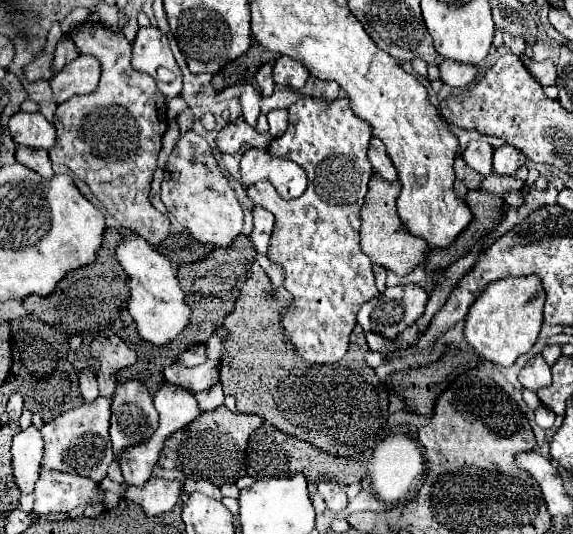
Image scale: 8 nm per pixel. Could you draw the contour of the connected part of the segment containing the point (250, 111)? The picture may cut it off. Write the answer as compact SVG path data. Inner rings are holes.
M247 96L241 98L241 108L243 108L243 118L247 124L253 124L253 128L257 126L257 116L259 116L259 100L255 96Z

